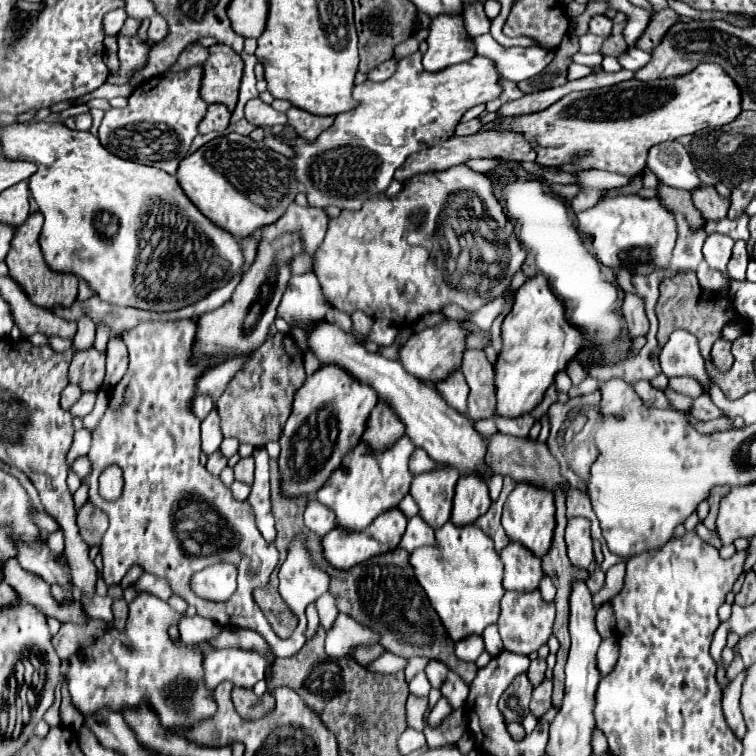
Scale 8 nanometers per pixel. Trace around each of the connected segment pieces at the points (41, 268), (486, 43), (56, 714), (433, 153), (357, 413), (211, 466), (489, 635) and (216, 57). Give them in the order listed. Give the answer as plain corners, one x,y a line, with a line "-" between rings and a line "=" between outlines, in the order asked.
30,214
28,220
16,228
16,234
12,238
12,248
6,256
6,264
10,270
10,278
16,280
16,284
24,290
24,294
28,294
28,298
46,310
52,310
54,306
62,306
62,308
70,308
76,300
78,294
78,280
72,274
56,274
52,272
42,258
42,250
38,246
38,236
40,236
40,228
42,228
42,214
=
482,34
476,38
476,52
488,56
496,62
502,78
520,82
540,74
554,58
552,50
546,48
504,48
490,34
=
60,688
56,690
56,700
54,700
54,704
48,708
48,712
44,714
44,720
48,722
48,726
60,726
62,722
60,722
=
482,130
482,132
470,134
470,136
452,136
444,142
430,146
428,150
420,150
416,154
410,154
408,162
404,162
404,166
400,166
400,170
396,170
396,180
406,182
414,174
440,172
450,166
464,164
466,160
472,160
472,158
502,158
502,160
516,160
516,162
524,162
524,160
534,162
536,152
532,150
532,146
526,142
526,138
522,134
504,132
504,130
=
322,364
294,396
292,414
280,438
282,490
288,496
314,494
336,470
348,450
352,450
366,430
366,420
378,402
374,388
354,378
338,364
=
216,450
214,454
210,454
208,456
208,464
206,464
206,468
212,472
212,474
220,474
224,468
226,468
226,464
228,464
228,460
222,456
222,452
220,450
=
492,624
492,626
488,626
488,628
484,630
482,640
484,640
484,644
486,644
486,652
488,652
492,658
496,658
496,656
504,650
502,640
500,640
500,634
498,634
498,626
496,626
496,624
=
226,44
210,46
210,56
204,62
202,98
206,104
224,104
230,112
238,102
238,88
244,72
244,62

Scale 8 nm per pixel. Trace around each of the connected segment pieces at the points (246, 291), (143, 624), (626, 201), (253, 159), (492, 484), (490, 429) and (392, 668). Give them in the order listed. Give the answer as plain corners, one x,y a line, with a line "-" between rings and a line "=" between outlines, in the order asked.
282,234
280,238
274,238
272,242
260,238
256,260
244,272
232,298
218,310
200,316
198,336
194,346
196,354
212,356
220,352
236,352
238,356
242,356
244,352
258,348
268,336
268,330
276,318
276,308
288,286
288,278
292,276
290,262
300,254
304,254
304,246
300,246
298,234
=
140,592
138,598
130,604
130,616
124,632
114,632
114,640
108,640
108,632
98,638
92,646
82,648
80,652
72,654
68,658
68,674
64,674
70,702
82,716
94,716
102,708
108,708
112,712
124,712
126,708
138,708
140,704
148,704
164,730
168,728
188,728
196,722
202,722
202,718
212,718
216,714
216,702
212,698
212,690
204,686
204,674
202,674
202,660
204,652
200,648
184,644
180,638
170,638
168,628
172,622
176,622
180,616
160,598
=
610,196
596,206
578,212
578,228
590,242
600,264
610,268
626,268
632,274
650,274
654,268
666,268
676,244
676,222
656,198
=
232,132
214,138
184,158
176,176
186,196
204,216
236,238
248,238
260,226
276,222
294,202
294,196
300,192
294,172
296,168
290,158
266,148
262,142
=
494,474
487,480
489,495
492,501
496,501
503,488
503,476
=
494,418
476,421
474,428
487,439
498,431
=
385,651
367,664
366,668
373,673
394,674
400,669
405,669
407,664
408,660

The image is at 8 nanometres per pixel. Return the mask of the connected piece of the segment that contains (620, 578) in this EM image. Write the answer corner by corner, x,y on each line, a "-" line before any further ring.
620,562
616,566
612,566
608,572
606,572
606,582
604,582
604,588
592,596
592,602
596,608
600,608
604,602
608,602
608,598
616,596
620,590
622,590
622,584
624,584
624,572
626,572
626,564

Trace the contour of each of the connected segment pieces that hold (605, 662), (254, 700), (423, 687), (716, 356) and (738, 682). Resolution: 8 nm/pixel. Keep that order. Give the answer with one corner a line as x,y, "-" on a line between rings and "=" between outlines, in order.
614,636
602,640
600,648
598,648
598,670
600,670
600,676
606,676
612,666
616,664
616,658
618,658
618,642
=
234,688
232,690
232,700
236,706
236,712
244,718
244,720
258,720
264,714
274,710
274,698
270,694
264,694
262,698
258,698
252,690
248,688
=
418,672
418,674
410,680
408,688
410,688
410,694
414,694
414,696
418,696
418,698
426,698
428,692
430,692
430,684
428,684
426,674
424,674
424,672
=
724,338
716,340
716,344
712,346
712,362
716,364
716,368
718,368
720,372
730,370
732,362
734,362
734,356
732,356
732,352
730,352
730,346
732,346
732,342
728,342
728,340
724,340
=
746,670
740,672
738,678
728,684
728,688
724,690
724,698
722,698
722,708
726,722
739,740
744,738
747,730
740,709
740,697
744,676
746,676

